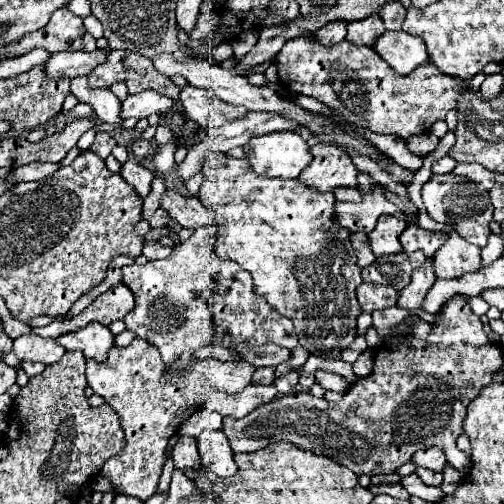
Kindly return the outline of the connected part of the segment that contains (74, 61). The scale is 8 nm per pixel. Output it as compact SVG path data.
M82 50L54 52L44 62L44 72L52 80L76 78L76 76L86 76L88 72L92 72L96 64L102 64L104 60L106 60L104 50L94 50L94 54L84 54Z

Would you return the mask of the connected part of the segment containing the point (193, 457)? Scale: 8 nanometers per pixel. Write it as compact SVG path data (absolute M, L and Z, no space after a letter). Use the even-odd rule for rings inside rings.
M180 436L178 442L172 448L172 460L174 466L184 470L184 468L196 468L200 464L200 454L196 448L196 438L192 436Z

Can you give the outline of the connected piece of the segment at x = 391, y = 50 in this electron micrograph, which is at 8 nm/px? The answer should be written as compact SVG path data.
M388 30L378 38L374 50L398 72L410 74L410 70L418 68L428 60L426 42L418 36L410 36L406 32L392 32Z

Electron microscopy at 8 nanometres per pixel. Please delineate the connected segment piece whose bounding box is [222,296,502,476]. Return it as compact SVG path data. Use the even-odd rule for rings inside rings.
M460 296L450 298L440 308L432 326L434 326L432 334L426 340L402 338L402 344L394 342L382 346L376 352L372 374L360 378L358 384L350 386L350 390L338 404L326 402L324 398L318 400L308 392L294 392L252 410L248 416L240 420L234 420L230 416L224 418L222 430L228 436L232 450L254 452L272 442L294 442L302 450L326 456L350 468L358 476L360 474L372 476L372 474L392 474L398 466L408 462L414 456L414 452L438 446L446 454L446 460L450 464L454 464L458 470L468 472L470 458L462 450L458 450L456 438L462 434L462 422L468 404L486 384L492 382L492 374L500 370L502 352L498 344L492 344L486 338L480 318L470 310L468 302Z

